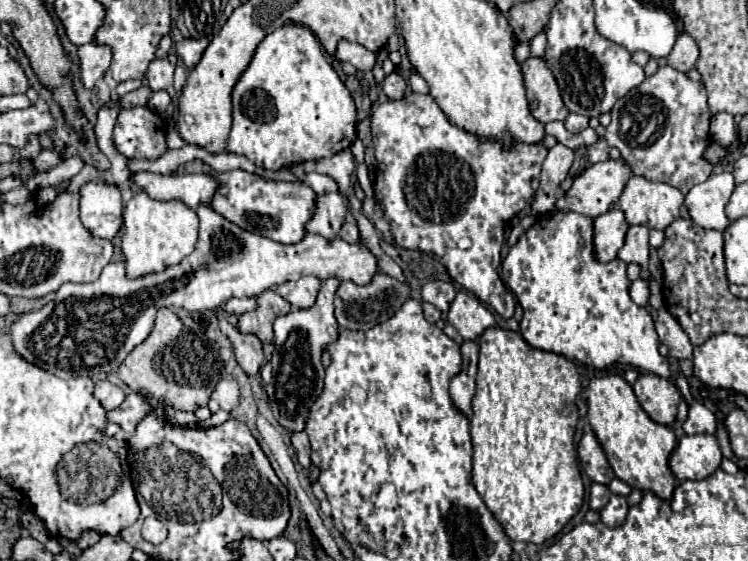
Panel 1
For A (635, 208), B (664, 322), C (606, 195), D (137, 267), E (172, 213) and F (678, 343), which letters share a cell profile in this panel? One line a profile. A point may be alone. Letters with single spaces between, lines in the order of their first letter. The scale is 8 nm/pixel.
A
B F
C
D E

